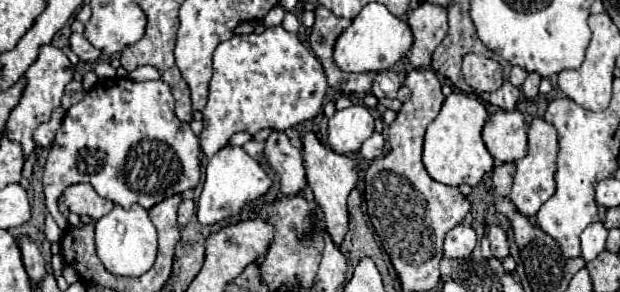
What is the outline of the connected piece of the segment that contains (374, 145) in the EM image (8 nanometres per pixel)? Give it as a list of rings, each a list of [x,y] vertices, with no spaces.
[[[375,132],[369,140],[363,142],[363,146],[361,146],[361,150],[359,150],[361,158],[363,158],[363,160],[375,160],[375,158],[379,158],[379,156],[383,154],[383,144],[385,144],[383,136],[381,136],[379,132]]]

